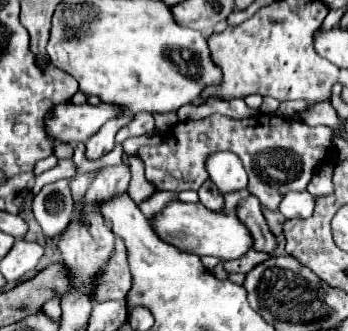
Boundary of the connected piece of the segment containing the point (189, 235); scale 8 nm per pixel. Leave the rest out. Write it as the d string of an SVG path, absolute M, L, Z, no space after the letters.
M169 203L169 207L165 207L165 215L161 215L161 219L157 219L157 235L161 235L161 239L167 239L169 243L173 243L177 249L187 251L187 253L195 253L195 255L211 255L217 257L221 261L229 261L229 259L241 259L251 247L253 247L253 237L249 233L249 229L237 219L237 215L233 213L213 213L207 207L203 207L201 203Z

